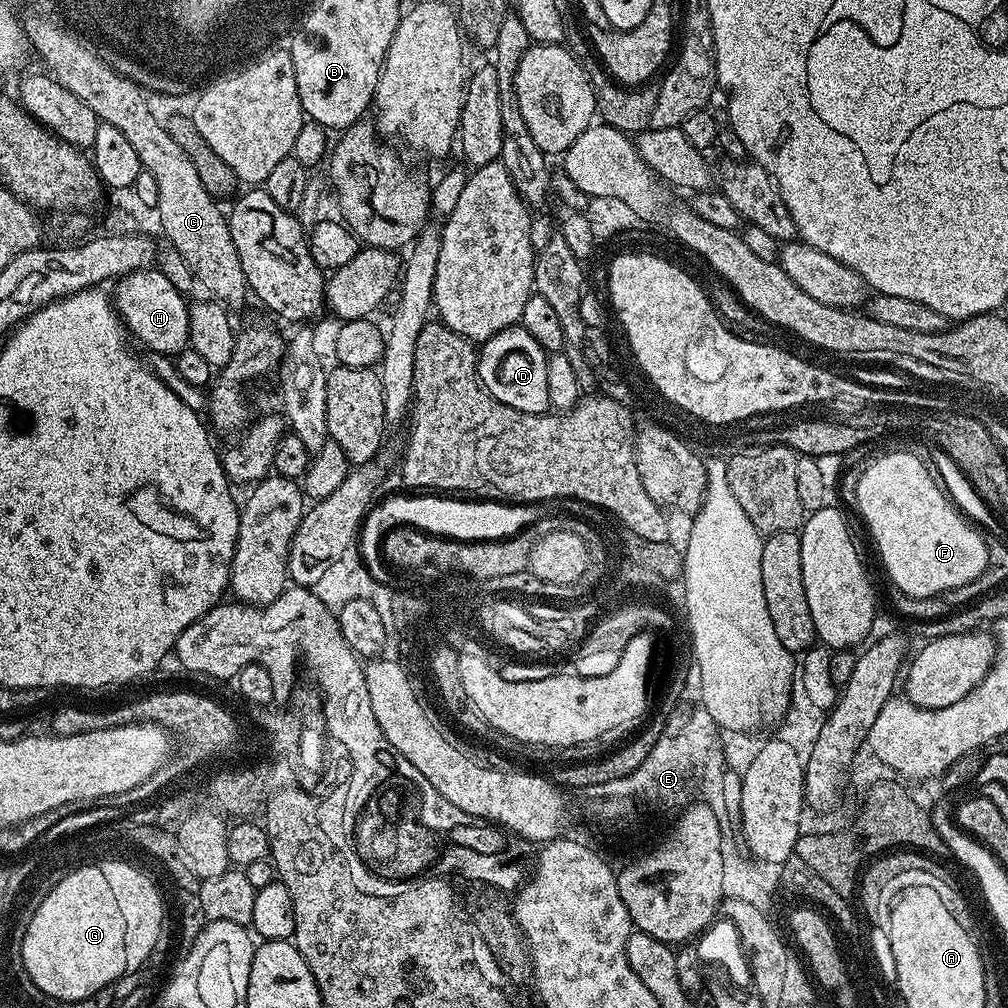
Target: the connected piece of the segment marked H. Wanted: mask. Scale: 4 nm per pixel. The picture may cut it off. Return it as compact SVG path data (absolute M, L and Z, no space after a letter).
M159 267L143 268L141 272L132 272L128 276L121 276L115 281L114 303L116 311L120 314L125 328L133 337L136 336L152 352L160 356L175 358L180 352L189 347L188 335L190 334L190 307L185 293L180 292L160 272Z

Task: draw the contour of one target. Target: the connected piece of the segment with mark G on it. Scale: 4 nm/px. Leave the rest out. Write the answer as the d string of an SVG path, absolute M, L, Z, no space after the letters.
M76 876L76 884L61 884L61 888L56 892L52 892L52 896L48 896L48 900L44 900L44 908L40 908L40 912L34 912L33 916L36 920L30 919L30 924L26 926L25 937L21 942L22 962L29 972L30 978L38 986L39 990L44 990L51 998L61 1001L73 1001L90 999L96 991L102 990L108 985L115 985L122 977L122 965L124 964L124 924L120 918L116 918L116 900L110 899L107 885L98 884L100 876Z

